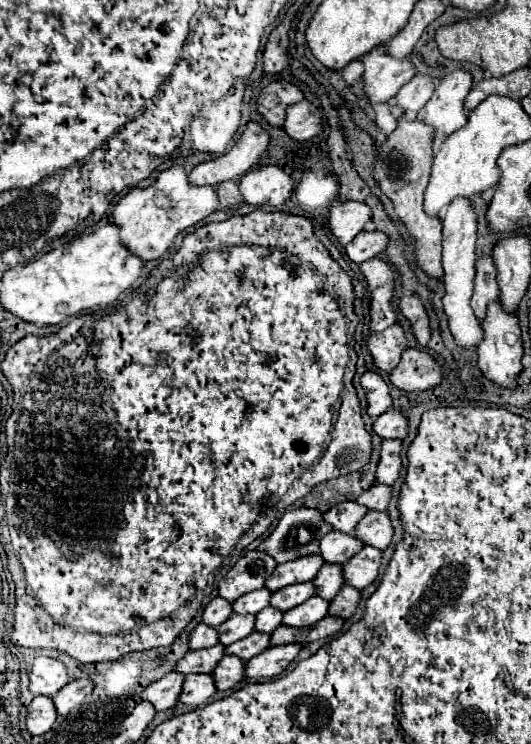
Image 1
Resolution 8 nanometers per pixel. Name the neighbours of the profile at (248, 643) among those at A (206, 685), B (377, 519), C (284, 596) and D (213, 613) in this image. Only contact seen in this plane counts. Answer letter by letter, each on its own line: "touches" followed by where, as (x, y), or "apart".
A: apart
B: apart
C: apart
D: apart

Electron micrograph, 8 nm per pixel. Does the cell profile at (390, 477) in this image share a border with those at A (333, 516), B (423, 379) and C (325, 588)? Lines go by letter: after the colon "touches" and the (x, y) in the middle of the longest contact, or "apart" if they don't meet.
A: apart
B: apart
C: apart

